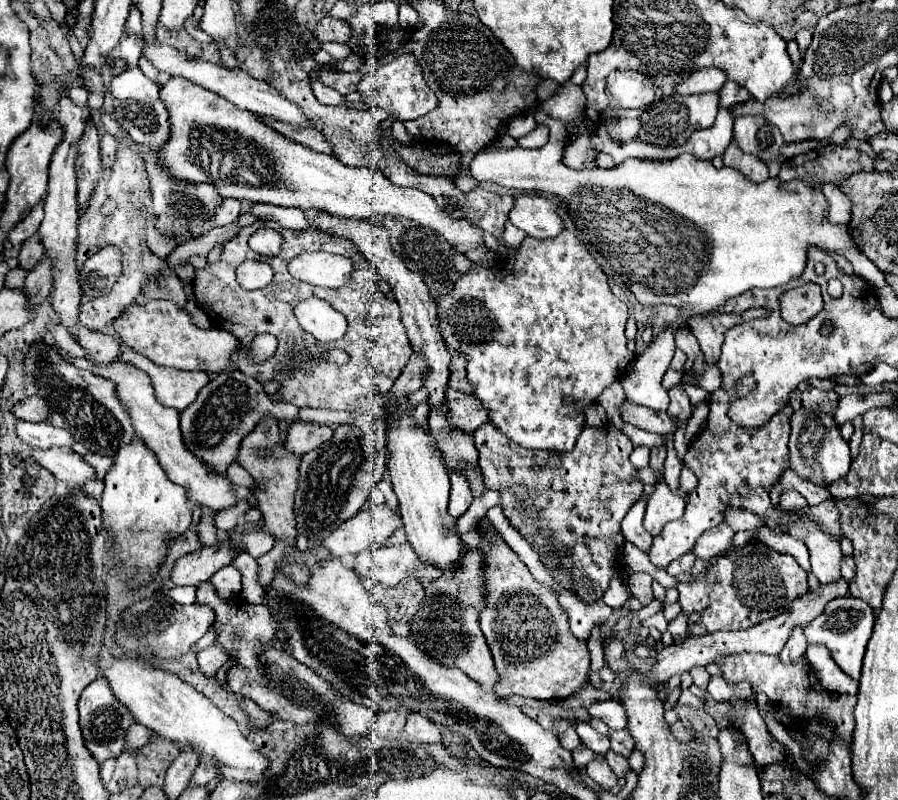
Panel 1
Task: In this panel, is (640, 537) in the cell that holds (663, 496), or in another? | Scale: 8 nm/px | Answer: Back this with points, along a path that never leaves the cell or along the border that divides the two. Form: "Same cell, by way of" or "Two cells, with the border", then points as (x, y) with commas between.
Two cells, with the border (649, 496), (649, 500), (646, 506), (646, 513), (643, 519), (643, 525), (644, 528), (653, 537)

